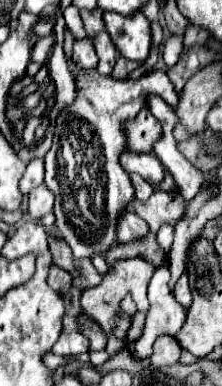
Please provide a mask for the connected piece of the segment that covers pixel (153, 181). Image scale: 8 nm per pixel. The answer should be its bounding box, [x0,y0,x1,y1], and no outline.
[121,151,165,189]

